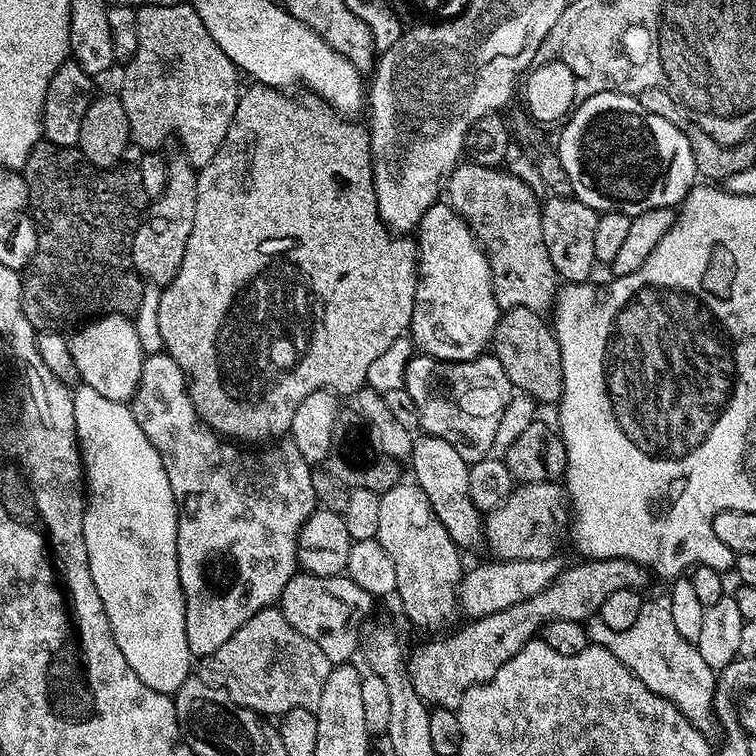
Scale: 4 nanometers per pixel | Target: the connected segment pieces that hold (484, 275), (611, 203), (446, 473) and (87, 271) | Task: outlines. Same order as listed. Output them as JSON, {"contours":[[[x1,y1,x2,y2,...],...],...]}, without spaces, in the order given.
{"contours":[[[437,202,426,210,418,225,419,232,410,339,423,355,432,356,435,360,475,360,491,345,496,324,502,315,492,289,489,255,467,221,448,202]],[[621,92,594,94,582,101,581,104,577,104,563,125,565,128,560,132,560,147,558,147,562,166,565,167,566,175,570,178,570,186,573,187,573,197,582,201,586,206,590,206,596,212,621,212,631,217,641,216,646,210,654,210,655,208,675,209,683,204,684,199,688,197,689,190,697,183,698,173,696,171,696,163,694,162,694,150,690,150,690,142,685,129,681,126,679,128,677,124,675,119,668,120,666,117,660,117,658,114,648,113,637,97,627,96]],[[420,434,412,441,411,462,411,479,423,490,426,498,430,498,430,506,438,522,446,526,446,534,450,534,457,548,467,550,474,547,476,543,481,543,484,521,482,513,475,508,467,490,469,465,462,458,462,454,458,454,458,450,454,450,454,446,450,446,450,442,442,438]],[[41,142,35,144,26,158,22,175,26,186,28,187,28,202,30,205,30,215,33,223,36,224,37,248,29,261,27,267,22,272,22,283,18,288,18,295,26,318,31,322,33,328,37,330,68,330,75,320,83,321,85,318,99,318,105,314,119,314,121,316,131,317,139,306,140,295,142,293,142,281,136,275,132,266,132,239,138,230,142,213,146,208,146,197,142,178,140,177,139,167,124,168,117,166,115,168,96,168,89,160,84,159,76,148,63,148,57,144]]]}

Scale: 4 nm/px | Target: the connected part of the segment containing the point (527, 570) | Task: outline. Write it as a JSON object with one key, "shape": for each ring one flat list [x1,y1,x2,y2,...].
{"shape":[[548,557,546,559,522,559,522,560,490,560,488,564,482,564,472,569,469,574,461,577,460,587,457,589,457,599,462,612,466,612,469,619,486,617,498,610,508,609,526,598,533,597,534,594,541,593,556,580,562,571,562,564,559,559]]}

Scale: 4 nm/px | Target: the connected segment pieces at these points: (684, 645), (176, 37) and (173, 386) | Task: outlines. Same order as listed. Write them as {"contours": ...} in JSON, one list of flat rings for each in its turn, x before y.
{"contours":[[[667,595,657,600,645,599,634,626,615,632,598,618,587,621,587,635,595,647,610,650,618,662,626,665,654,694,666,698,694,727,705,734,714,728,713,698,718,687,717,673,702,658,695,643,688,641,674,627]],[[144,4,136,8,138,22,138,46,132,59,127,61,124,81,118,95,126,110,128,134,133,145,140,150,160,150,173,136,181,144,183,155,188,157,192,167,199,170,207,166,210,158,218,154,226,130,236,113,236,102,240,99,242,84,236,81,236,64,210,38,202,18,198,18,195,7,188,4]],[[167,354,159,355,149,355,144,361,144,373,142,378,146,378,146,382,152,386,154,394,160,392,160,394,166,394,168,402,170,402,170,414,174,418,182,416,186,420,182,420,182,428,190,428,190,430,184,430,184,450,182,454,174,454,174,452,163,452,160,456,162,458,162,466,164,467,165,474,176,474,178,480,169,480,170,490,174,494,176,499,176,511,179,512,180,517,178,518,178,566,184,566,182,562,190,558,190,562,198,556,196,552,208,552,206,548,212,548,214,552,228,552,236,564,238,564,238,572,240,572,240,578,218,578,218,560,216,562,210,562,206,564,206,578,202,578,202,564,192,564,190,566,190,572,186,572,186,590,184,592,186,606,186,642,190,646,193,657,196,658,207,658,214,654,214,650,218,650,218,646,222,646,222,642,226,642,226,638,230,638,230,634,234,634,234,630,238,630,238,626,242,626,246,621,254,616,254,614,261,611,263,608,273,607,279,601,282,590,286,586,286,582,290,582,290,578,297,575,298,565,296,563,296,538,300,533,300,527,304,525,308,520,308,515,316,511,318,505,316,503,316,495,314,494,314,482,312,481,313,469,308,463,298,454,298,450,291,444,291,442,280,442,284,444,277,443,275,446,277,448,272,448,269,452,242,452,235,443,225,442,221,437,217,436,207,424,201,420,200,416,196,412,193,405,186,408,178,402,172,402,180,396,180,390,186,388,186,381,183,372,181,372,180,367,175,364,171,356]]]}

